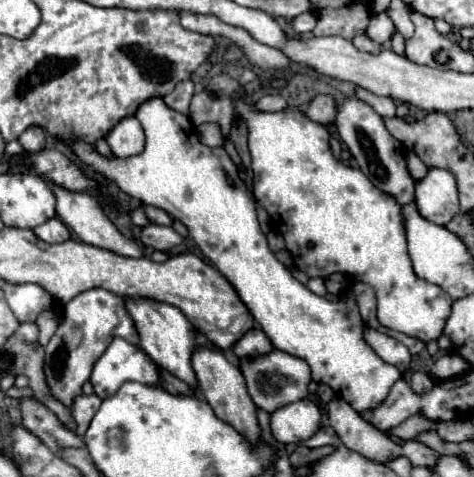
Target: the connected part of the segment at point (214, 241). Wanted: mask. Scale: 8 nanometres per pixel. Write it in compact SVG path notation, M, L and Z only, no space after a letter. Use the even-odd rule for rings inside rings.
M149 99L147 103L143 103L143 107L139 107L135 117L141 121L141 125L145 129L145 137L147 137L145 151L141 155L127 157L127 159L117 159L117 157L107 159L107 157L99 155L97 151L87 151L87 147L79 147L79 143L75 143L75 147L71 147L71 149L77 153L77 157L83 163L87 163L95 171L99 171L105 177L109 177L111 181L115 181L127 195L141 199L145 205L159 207L159 209L167 211L173 219L181 221L189 229L189 237L203 251L203 255L235 287L235 291L239 293L239 297L243 299L243 303L247 305L247 309L251 311L255 321L259 323L259 327L271 339L273 347L307 361L311 367L311 373L313 373L313 381L327 383L339 397L343 397L347 403L351 403L351 407L355 407L355 411L359 411L359 413L379 407L387 399L389 389L401 377L401 373L397 367L379 359L375 355L375 351L371 351L371 347L367 347L367 343L363 339L363 321L361 321L353 293L349 291L349 295L342 295L337 303L327 301L325 297L319 297L313 291L307 291L307 287L301 285L285 269L285 265L277 261L277 257L271 253L267 239L259 227L255 201L253 201L251 193L247 191L245 181L239 177L237 165L231 161L231 157L227 155L224 147L203 145L197 139L197 133L191 125L189 117L179 115L177 111L171 111L163 103L163 99Z

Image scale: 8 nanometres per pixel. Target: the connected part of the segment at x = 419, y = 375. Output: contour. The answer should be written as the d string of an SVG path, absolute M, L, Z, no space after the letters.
M415 371L415 373L411 373L411 375L409 375L409 383L411 383L411 387L413 387L415 393L429 391L429 389L435 385L433 379L429 377L429 373L425 373L425 371Z

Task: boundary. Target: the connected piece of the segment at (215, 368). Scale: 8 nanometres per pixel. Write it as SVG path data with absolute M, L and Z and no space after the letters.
M197 347L191 355L191 363L193 363L195 375L197 375L197 387L199 387L201 395L205 397L205 401L213 407L215 415L219 419L223 419L225 423L233 425L247 439L257 441L259 435L261 435L261 429L259 429L259 423L257 423L257 413L255 413L257 407L247 393L241 369L237 365L233 365L231 361L227 361L223 351L219 351L219 349L213 351L209 347Z

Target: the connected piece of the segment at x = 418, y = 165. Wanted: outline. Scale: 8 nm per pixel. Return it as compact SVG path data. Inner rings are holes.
M409 153L407 155L407 167L409 167L409 173L411 173L411 177L413 179L423 179L425 175L427 175L427 171L429 171L429 167L415 155L415 153Z

